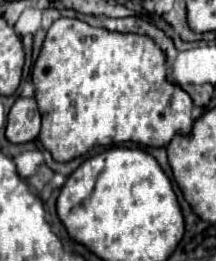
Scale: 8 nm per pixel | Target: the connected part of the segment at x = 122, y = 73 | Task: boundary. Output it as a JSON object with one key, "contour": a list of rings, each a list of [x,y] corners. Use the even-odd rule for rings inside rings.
{"contour":[[[59,18],[47,30],[31,80],[35,84],[35,100],[43,118],[39,140],[57,162],[69,162],[83,156],[93,146],[123,142],[167,146],[175,134],[189,134],[193,126],[191,96],[167,80],[165,54],[147,36],[109,32],[105,28],[93,28],[77,18]]]}

